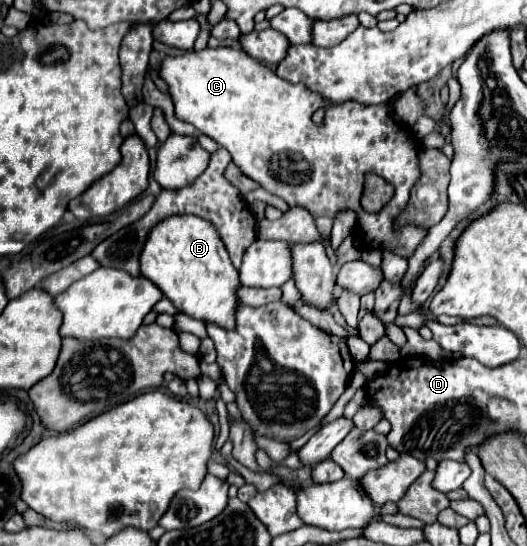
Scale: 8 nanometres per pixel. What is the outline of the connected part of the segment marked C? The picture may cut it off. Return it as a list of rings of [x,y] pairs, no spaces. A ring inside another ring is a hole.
[[[205,48],[165,58],[161,78],[169,84],[175,114],[227,148],[243,174],[267,192],[281,196],[289,206],[301,206],[313,218],[335,218],[341,210],[353,210],[357,214],[355,234],[365,248],[387,250],[405,260],[425,240],[427,228],[415,224],[397,228],[397,218],[421,174],[419,142],[407,126],[391,118],[385,102],[381,106],[357,106],[357,102],[329,106],[321,94],[285,82],[241,48]],[[319,108],[325,108],[325,126],[315,126],[311,120]],[[369,172],[395,188],[391,202],[377,214],[361,208],[365,174]]]

